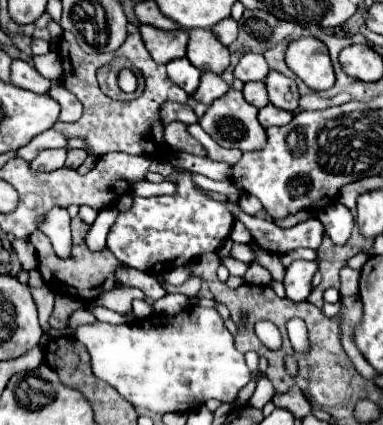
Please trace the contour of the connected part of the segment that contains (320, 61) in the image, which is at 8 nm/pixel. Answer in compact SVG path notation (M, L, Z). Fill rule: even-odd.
M301 37L287 47L285 61L289 69L315 91L327 91L335 85L335 71L327 47L315 37Z

